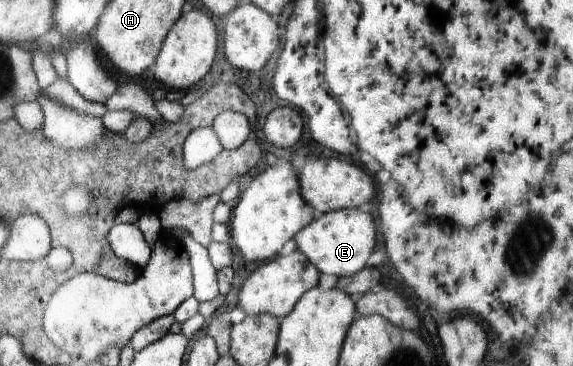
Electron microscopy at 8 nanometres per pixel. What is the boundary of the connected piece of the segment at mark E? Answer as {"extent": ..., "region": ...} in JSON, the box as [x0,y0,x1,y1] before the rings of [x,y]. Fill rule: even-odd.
{"extent":[294,208,375,277],"region":[[[365,208],[341,209],[326,212],[316,216],[302,231],[294,236],[296,248],[299,249],[315,265],[319,273],[333,274],[333,276],[352,277],[362,268],[368,266],[367,261],[375,248],[375,227],[373,217],[365,214]]]}

